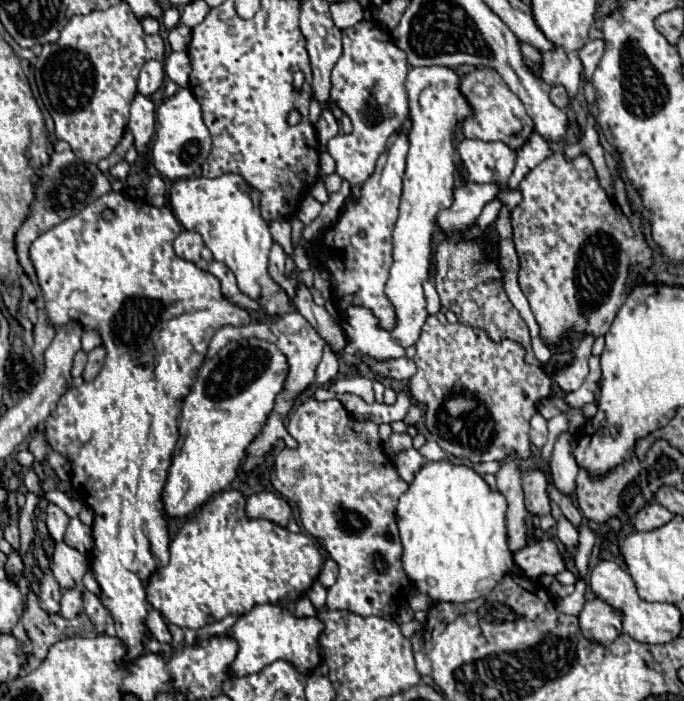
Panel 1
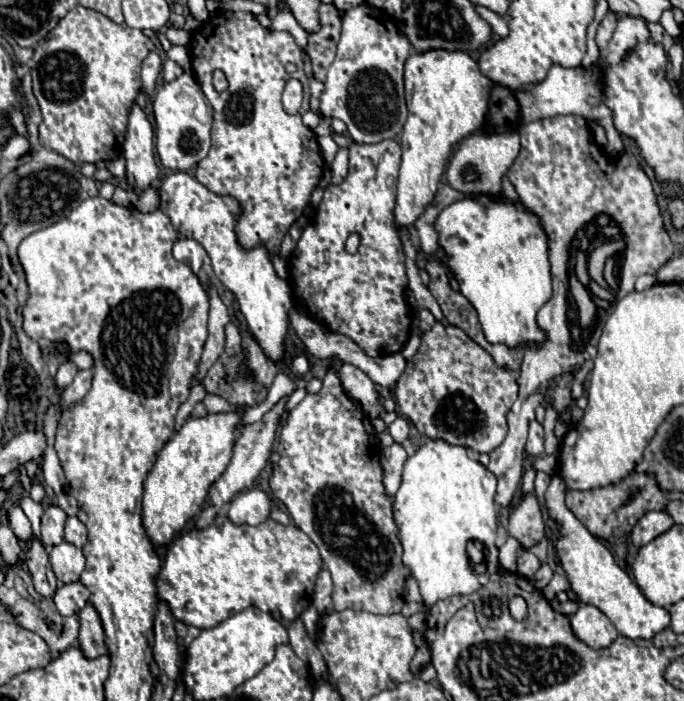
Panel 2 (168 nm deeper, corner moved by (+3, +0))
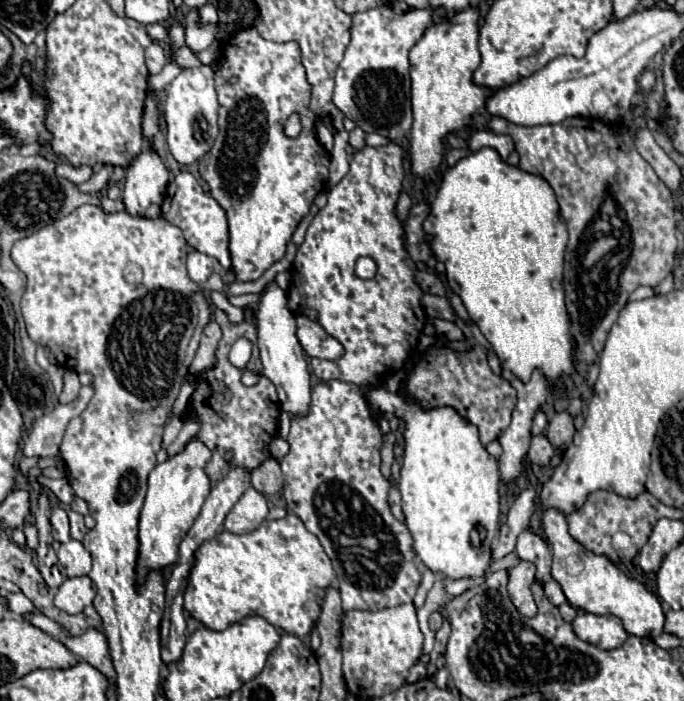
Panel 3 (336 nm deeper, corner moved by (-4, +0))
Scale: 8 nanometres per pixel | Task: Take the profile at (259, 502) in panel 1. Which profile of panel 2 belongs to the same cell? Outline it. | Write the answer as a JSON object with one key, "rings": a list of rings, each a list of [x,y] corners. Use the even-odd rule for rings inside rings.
{"rings":[[[254,488],[254,490],[240,492],[232,500],[228,518],[234,524],[250,524],[250,526],[256,526],[256,524],[260,524],[260,522],[264,522],[264,520],[270,518],[272,508],[274,508],[274,502],[270,500],[270,496],[266,492]]]}

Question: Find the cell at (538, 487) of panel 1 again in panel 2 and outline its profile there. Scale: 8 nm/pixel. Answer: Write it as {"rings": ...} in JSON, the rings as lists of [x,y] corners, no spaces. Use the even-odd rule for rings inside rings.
{"rings":[[[534,492],[524,494],[522,500],[514,506],[508,520],[508,530],[510,536],[522,542],[522,548],[536,544],[544,536],[544,518]]]}

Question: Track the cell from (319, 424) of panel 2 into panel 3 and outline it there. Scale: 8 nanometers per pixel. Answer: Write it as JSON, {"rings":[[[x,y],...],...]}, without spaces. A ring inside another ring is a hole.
{"rings":[[[339,380],[317,384],[313,388],[309,414],[293,418],[287,440],[291,450],[281,460],[281,470],[285,474],[283,496],[287,500],[287,510],[303,520],[305,528],[319,538],[327,556],[331,558],[339,580],[343,612],[381,610],[387,606],[413,602],[415,590],[421,584],[421,574],[415,566],[417,554],[413,550],[411,532],[403,522],[393,518],[387,504],[389,482],[379,470],[379,448],[383,440],[379,424],[367,404],[365,392],[355,384]]]}

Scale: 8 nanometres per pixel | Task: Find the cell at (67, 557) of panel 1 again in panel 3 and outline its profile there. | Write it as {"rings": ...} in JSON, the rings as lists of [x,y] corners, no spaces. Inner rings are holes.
{"rings":[[[69,540],[67,544],[61,544],[61,548],[57,550],[57,558],[61,574],[65,578],[85,576],[91,570],[91,556],[79,540]]]}

